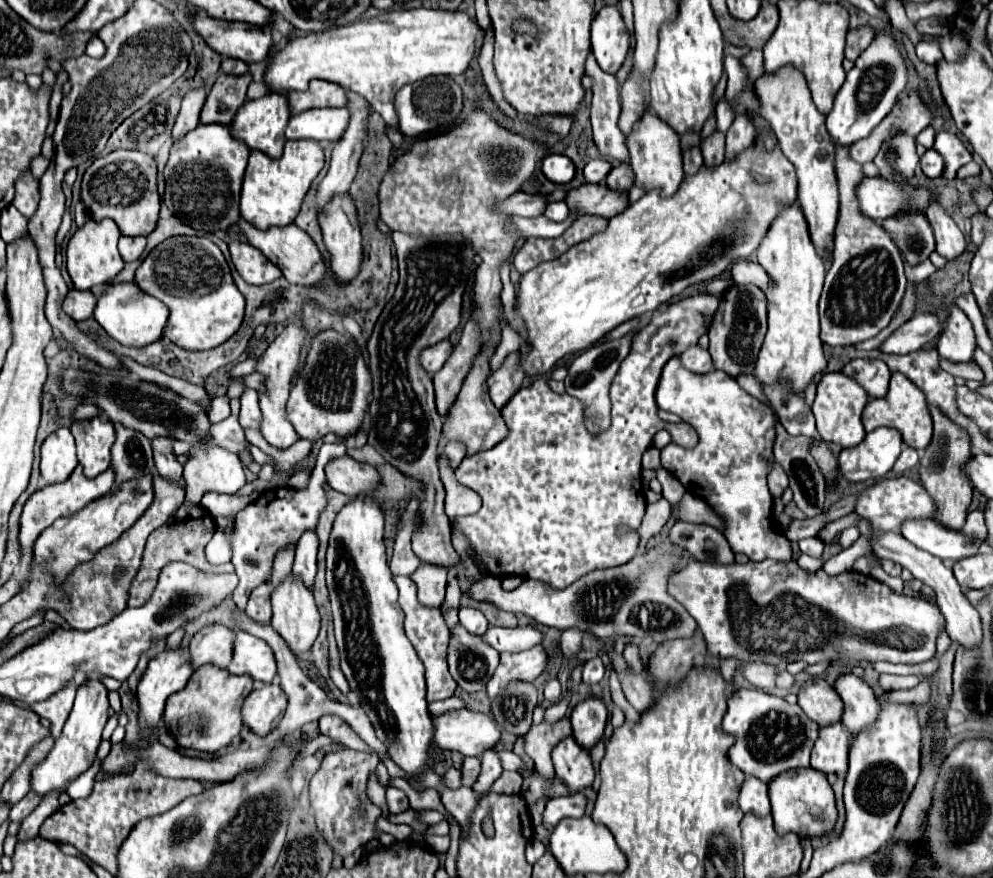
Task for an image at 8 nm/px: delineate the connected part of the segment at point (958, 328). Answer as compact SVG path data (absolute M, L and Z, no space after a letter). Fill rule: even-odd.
M958 307L946 309L946 325L938 339L938 355L952 363L974 361L976 337L970 319Z

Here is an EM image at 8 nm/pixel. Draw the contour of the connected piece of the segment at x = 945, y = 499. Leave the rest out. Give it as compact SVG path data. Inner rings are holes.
M930 405L930 413L932 413L932 421L934 421L934 437L932 437L930 445L924 449L924 455L920 459L920 481L936 503L938 515L934 519L946 527L962 529L970 501L972 501L970 479L966 477L966 473L962 473L962 469L966 467L966 461L970 461L970 457L972 457L970 437L966 433L966 429L962 429L960 425L954 425L948 417L942 417L942 413L938 413L938 409L934 409L934 405Z

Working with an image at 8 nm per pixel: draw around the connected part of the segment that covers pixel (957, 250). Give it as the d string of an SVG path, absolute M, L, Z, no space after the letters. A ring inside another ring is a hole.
M940 203L930 205L926 215L928 215L928 221L934 229L936 251L948 261L956 259L968 245L962 231L958 229L958 225L952 221L952 217L946 213L946 209L942 209Z

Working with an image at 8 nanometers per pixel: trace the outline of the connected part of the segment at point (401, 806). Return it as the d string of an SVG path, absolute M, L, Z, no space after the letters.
M390 787L386 791L386 799L388 799L388 809L390 813L402 813L406 811L410 805L408 805L408 797L402 789L396 789L396 787Z

